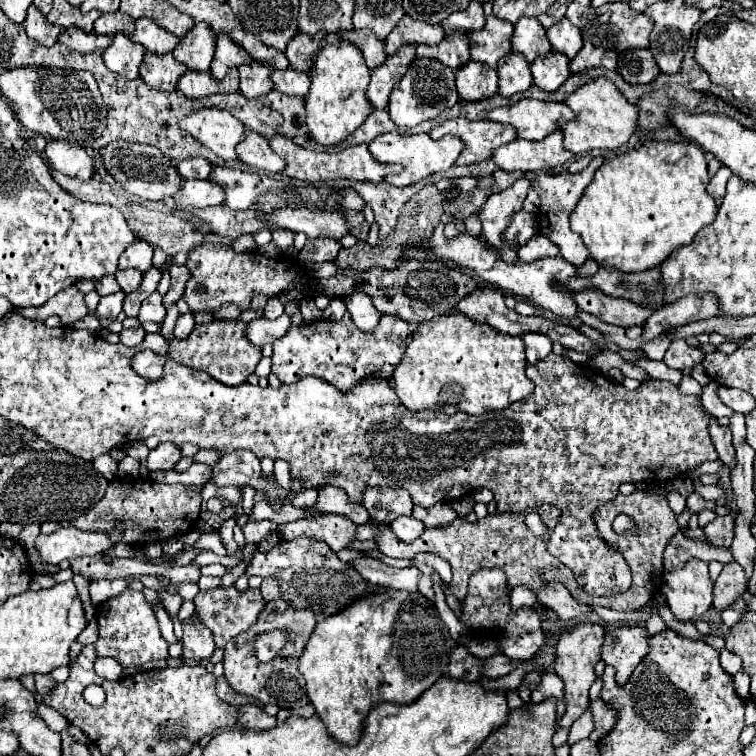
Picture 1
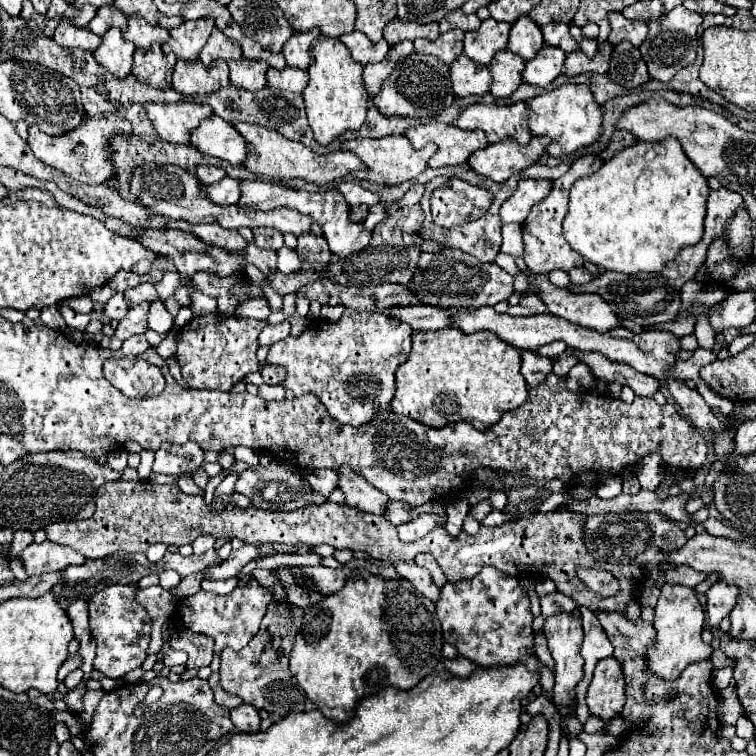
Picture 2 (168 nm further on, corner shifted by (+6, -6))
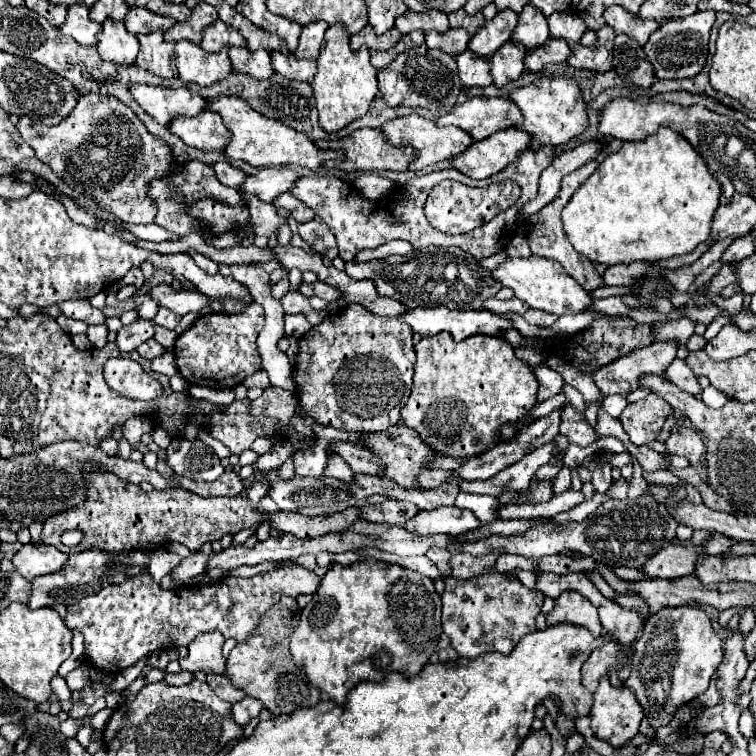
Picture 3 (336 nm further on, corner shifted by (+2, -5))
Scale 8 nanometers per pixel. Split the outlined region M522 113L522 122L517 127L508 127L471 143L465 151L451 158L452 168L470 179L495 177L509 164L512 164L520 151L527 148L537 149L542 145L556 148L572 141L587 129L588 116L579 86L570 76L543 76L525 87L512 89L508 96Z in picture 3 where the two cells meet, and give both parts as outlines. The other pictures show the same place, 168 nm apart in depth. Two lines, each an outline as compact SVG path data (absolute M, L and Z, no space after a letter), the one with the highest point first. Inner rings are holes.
M569 75L543 76L530 85L512 89L508 98L521 110L522 122L517 128L530 135L529 148L537 149L542 145L556 148L569 143L587 129L586 101Z
M508 127L471 143L465 151L451 158L452 168L470 179L495 177L512 164L520 151L529 148L530 135L517 127Z

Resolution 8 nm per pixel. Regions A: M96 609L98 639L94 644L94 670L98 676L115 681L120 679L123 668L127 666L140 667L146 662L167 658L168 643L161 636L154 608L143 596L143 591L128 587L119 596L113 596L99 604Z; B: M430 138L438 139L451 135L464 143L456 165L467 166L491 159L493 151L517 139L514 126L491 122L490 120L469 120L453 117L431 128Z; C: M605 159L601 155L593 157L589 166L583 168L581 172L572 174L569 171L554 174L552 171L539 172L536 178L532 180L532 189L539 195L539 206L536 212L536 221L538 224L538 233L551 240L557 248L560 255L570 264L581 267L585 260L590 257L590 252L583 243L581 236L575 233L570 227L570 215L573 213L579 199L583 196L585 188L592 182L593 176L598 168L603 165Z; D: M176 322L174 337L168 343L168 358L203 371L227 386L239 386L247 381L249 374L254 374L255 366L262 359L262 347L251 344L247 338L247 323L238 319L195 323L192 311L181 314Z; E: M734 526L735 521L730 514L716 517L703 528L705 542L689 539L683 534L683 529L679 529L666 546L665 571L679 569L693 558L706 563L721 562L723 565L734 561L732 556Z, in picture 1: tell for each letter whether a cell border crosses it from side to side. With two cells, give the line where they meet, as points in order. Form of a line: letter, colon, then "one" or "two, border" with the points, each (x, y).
A: two, border (96, 658), (113, 657), (123, 667)
B: one
C: one
D: two, border (195, 323), (185, 337), (174, 337)
E: two, border (706, 540), (714, 547), (731, 549)

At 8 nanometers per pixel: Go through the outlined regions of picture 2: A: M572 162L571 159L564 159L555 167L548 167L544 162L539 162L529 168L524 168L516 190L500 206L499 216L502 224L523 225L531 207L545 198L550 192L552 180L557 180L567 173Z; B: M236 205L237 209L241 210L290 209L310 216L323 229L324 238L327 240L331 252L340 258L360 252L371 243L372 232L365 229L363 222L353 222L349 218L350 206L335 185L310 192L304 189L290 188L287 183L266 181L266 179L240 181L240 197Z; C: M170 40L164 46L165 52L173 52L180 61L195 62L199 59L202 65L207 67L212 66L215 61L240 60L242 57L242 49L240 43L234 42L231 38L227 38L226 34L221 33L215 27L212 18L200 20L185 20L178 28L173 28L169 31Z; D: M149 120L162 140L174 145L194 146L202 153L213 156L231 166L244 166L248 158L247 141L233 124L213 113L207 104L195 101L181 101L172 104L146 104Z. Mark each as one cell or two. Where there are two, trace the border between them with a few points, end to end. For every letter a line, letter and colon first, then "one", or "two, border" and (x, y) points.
A: two, border (521, 178), (547, 178), (551, 180)
B: one
C: two, border (214, 26), (198, 53), (199, 58)
D: two, border (213, 113), (191, 133), (192, 145)

